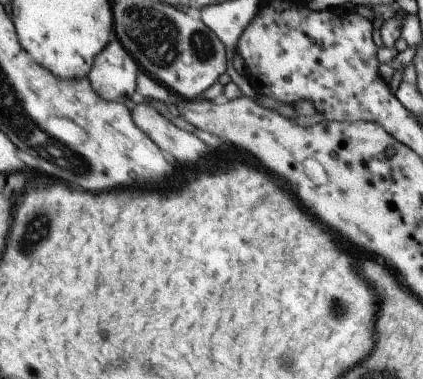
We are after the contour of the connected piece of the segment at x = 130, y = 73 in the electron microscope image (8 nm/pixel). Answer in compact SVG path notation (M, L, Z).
M115 37L98 54L88 78L94 90L108 102L126 102L137 91L138 74L142 70L122 42Z

